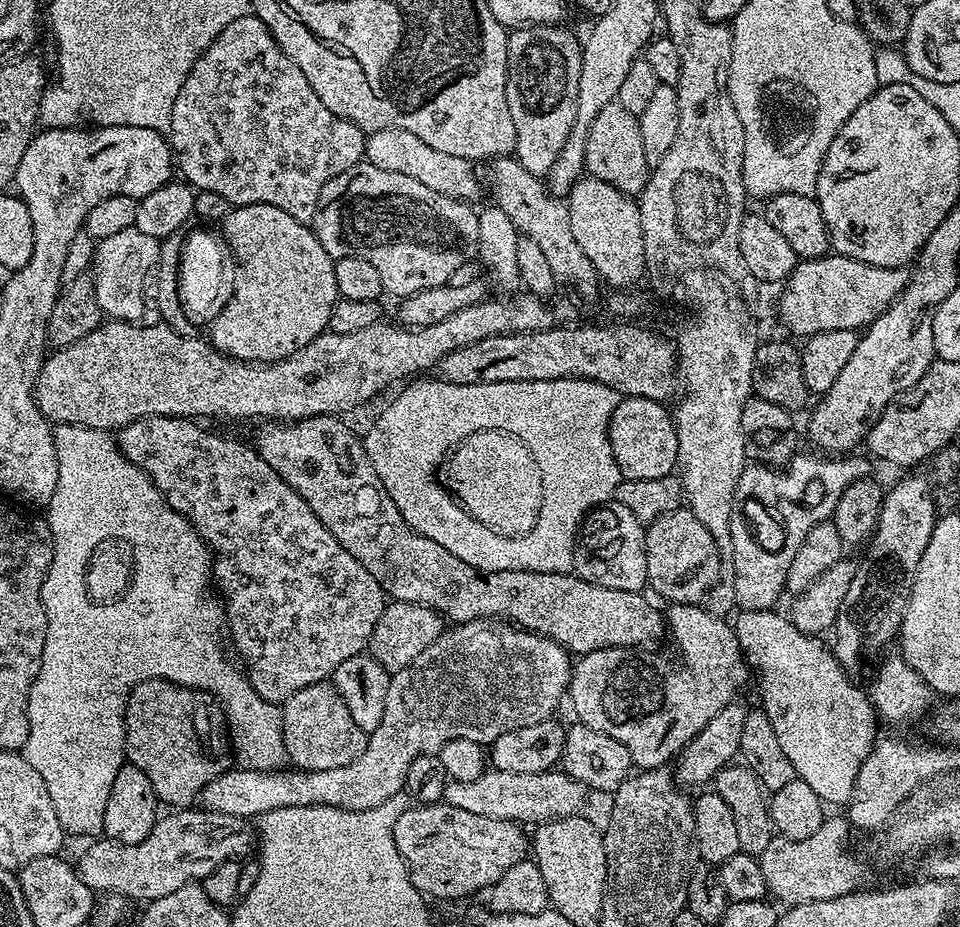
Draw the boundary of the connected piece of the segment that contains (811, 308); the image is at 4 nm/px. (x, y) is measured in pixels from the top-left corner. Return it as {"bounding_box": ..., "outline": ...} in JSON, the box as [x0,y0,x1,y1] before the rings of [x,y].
{"bounding_box":[780,254,909,338],"outline":[[[835,254],[817,260],[800,260],[783,285],[780,316],[793,337],[807,338],[826,330],[863,330],[894,303],[908,285],[909,275],[907,267],[870,266]]]}

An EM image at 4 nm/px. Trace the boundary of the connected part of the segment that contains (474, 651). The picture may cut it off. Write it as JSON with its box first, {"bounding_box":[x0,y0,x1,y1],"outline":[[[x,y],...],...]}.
{"bounding_box":[199,620,574,818],"outline":[[[471,620],[457,624],[430,642],[410,666],[389,675],[382,722],[378,722],[369,735],[366,750],[362,750],[350,766],[313,772],[263,772],[236,766],[216,776],[200,791],[199,807],[206,812],[258,818],[270,810],[282,810],[286,806],[334,806],[355,812],[382,806],[382,802],[394,798],[394,794],[405,791],[406,770],[410,770],[414,758],[439,753],[440,748],[454,738],[470,738],[470,742],[490,746],[502,738],[502,734],[510,734],[510,730],[522,730],[522,726],[534,726],[549,719],[560,699],[569,695],[573,667],[574,660],[567,648],[537,632],[523,631],[502,620]]]}

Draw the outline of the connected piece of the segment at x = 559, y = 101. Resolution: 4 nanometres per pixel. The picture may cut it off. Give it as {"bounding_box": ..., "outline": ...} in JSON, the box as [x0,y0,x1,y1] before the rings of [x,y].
{"bounding_box":[506,24,582,177],"outline":[[[525,24],[508,33],[506,98],[516,131],[515,159],[530,174],[547,177],[574,126],[582,44],[560,24]]]}

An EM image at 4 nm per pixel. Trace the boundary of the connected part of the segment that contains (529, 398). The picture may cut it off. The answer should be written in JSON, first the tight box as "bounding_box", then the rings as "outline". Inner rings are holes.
{"bounding_box":[363,378,622,572],"outline":[[[416,378],[404,386],[409,388],[393,398],[376,428],[363,437],[374,470],[378,470],[378,478],[382,478],[402,518],[415,532],[438,542],[438,546],[446,546],[450,554],[480,572],[568,572],[584,517],[593,508],[611,501],[622,479],[608,437],[608,423],[621,395],[598,381],[580,379],[472,385],[449,384],[441,378],[424,379],[428,378]],[[484,424],[504,424],[504,428],[520,432],[532,444],[543,468],[546,500],[543,517],[539,527],[524,538],[496,539],[483,522],[461,514],[453,507],[449,495],[432,484],[432,464],[436,464],[440,452],[456,436],[464,436],[464,432]]]}

